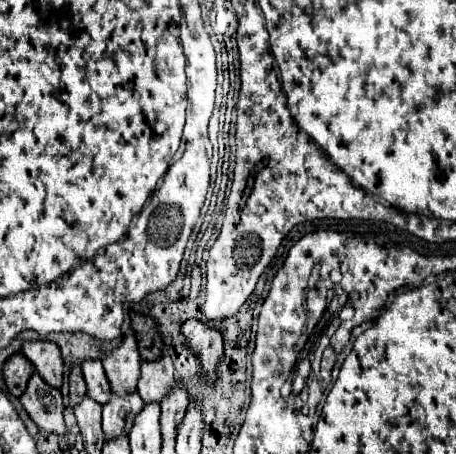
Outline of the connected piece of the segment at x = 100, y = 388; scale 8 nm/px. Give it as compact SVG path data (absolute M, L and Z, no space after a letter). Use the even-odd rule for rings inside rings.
M88 359L82 363L82 373L86 377L86 385L88 385L88 395L94 397L98 403L106 403L110 397L110 383L108 377L104 373L102 361L100 359Z

